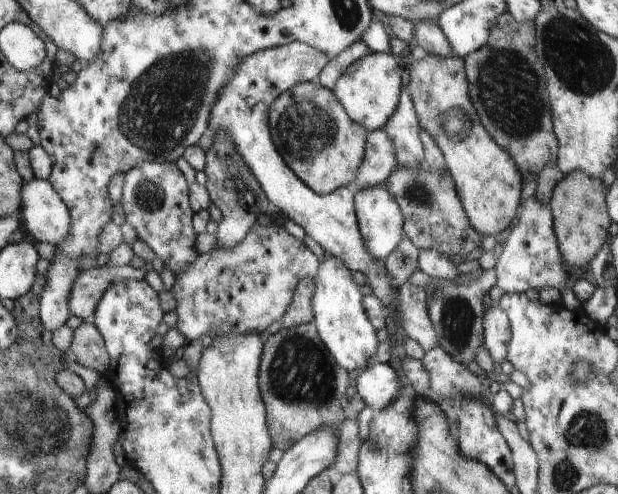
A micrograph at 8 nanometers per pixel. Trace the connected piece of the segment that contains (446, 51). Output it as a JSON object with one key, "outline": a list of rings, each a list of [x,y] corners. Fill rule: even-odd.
{"outline":[[[421,20],[419,24],[414,25],[414,32],[414,45],[421,46],[430,55],[441,58],[454,55],[451,44],[447,42],[445,34],[436,21]]]}

